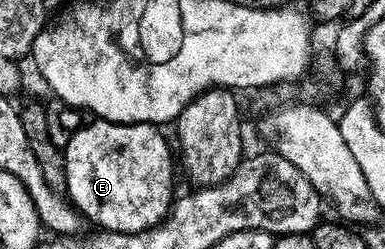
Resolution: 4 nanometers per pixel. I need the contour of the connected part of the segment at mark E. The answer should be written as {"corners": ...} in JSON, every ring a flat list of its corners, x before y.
{"corners":[[96,118,78,129,70,139,69,144,62,149,64,165,66,166,66,182,68,183,67,195,87,219,89,216,96,223,95,227,97,229,106,232,141,232,147,228,153,228,168,215,168,210,174,203,174,195,172,196,172,156,174,160,174,152,173,149,172,152,168,149,168,140,160,132,163,131,155,124,115,124,109,120]]}

